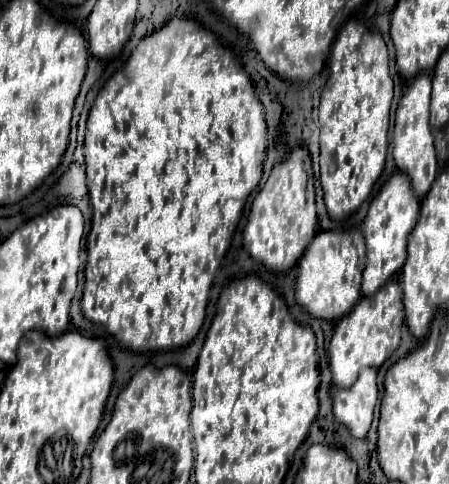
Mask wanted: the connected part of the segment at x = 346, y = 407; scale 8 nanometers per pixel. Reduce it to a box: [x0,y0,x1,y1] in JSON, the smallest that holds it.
[333,367,377,437]

